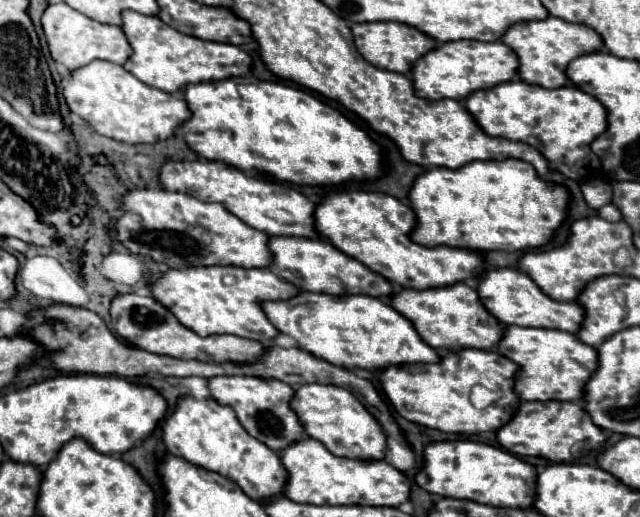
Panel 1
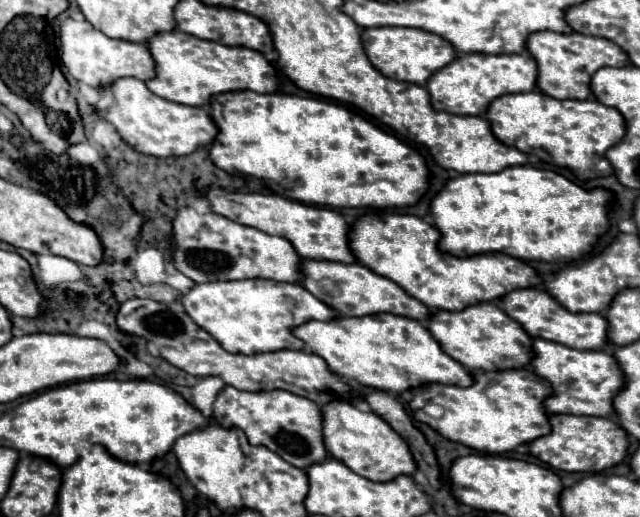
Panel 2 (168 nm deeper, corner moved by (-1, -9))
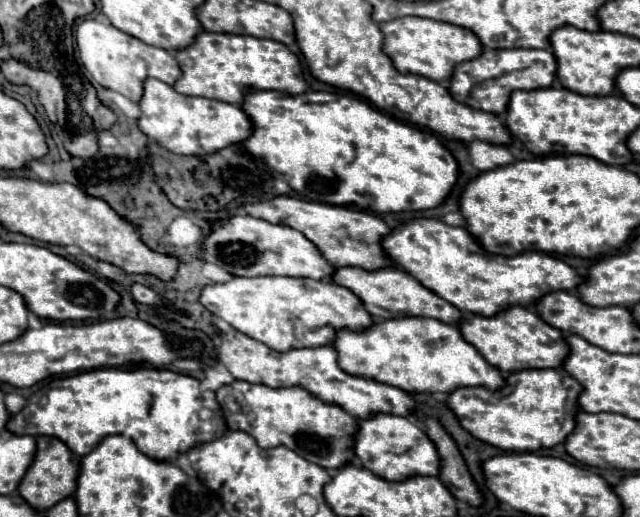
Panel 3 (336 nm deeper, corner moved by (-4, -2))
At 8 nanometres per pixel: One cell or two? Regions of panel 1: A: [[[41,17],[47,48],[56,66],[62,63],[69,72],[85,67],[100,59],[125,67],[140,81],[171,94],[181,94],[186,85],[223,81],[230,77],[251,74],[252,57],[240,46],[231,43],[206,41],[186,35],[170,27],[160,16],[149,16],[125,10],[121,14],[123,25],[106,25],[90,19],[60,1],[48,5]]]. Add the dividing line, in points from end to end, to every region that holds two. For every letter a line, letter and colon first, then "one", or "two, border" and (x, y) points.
A: two, border (121, 26), (120, 28), (132, 50), (124, 65)

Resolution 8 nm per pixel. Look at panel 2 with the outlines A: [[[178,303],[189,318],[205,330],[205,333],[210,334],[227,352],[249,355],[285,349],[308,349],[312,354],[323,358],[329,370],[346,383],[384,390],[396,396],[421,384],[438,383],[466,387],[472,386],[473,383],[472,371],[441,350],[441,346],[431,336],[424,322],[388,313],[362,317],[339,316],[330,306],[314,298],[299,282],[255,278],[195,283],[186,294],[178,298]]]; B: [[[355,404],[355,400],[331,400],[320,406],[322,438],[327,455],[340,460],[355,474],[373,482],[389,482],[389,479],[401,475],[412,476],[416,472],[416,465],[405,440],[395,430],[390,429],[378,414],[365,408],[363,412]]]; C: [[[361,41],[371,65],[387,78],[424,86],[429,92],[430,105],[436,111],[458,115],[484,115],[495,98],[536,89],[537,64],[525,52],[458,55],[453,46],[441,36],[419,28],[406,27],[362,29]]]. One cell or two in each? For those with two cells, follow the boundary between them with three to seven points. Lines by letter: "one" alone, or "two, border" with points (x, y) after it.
A: two, border (338, 315), (329, 319), (308, 319), (296, 325), (291, 332), (304, 343), (304, 348)
B: one
C: two, border (457, 54), (448, 63), (437, 69), (426, 80), (424, 85)

